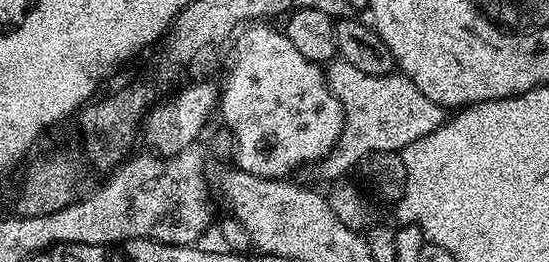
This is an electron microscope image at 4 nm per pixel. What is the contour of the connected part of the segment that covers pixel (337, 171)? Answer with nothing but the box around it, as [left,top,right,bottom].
[317,58,444,182]

